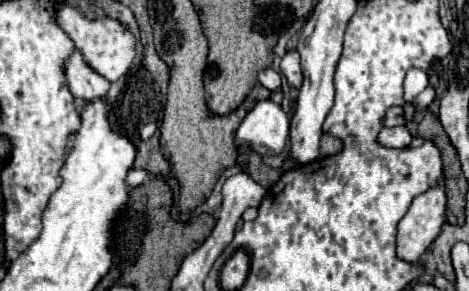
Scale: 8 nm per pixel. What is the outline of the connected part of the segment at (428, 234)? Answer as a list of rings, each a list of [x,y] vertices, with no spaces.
[[[443,183],[429,187],[413,199],[409,211],[399,221],[397,255],[401,259],[413,263],[421,259],[425,249],[441,231],[441,225],[445,221],[445,205],[447,193]]]

